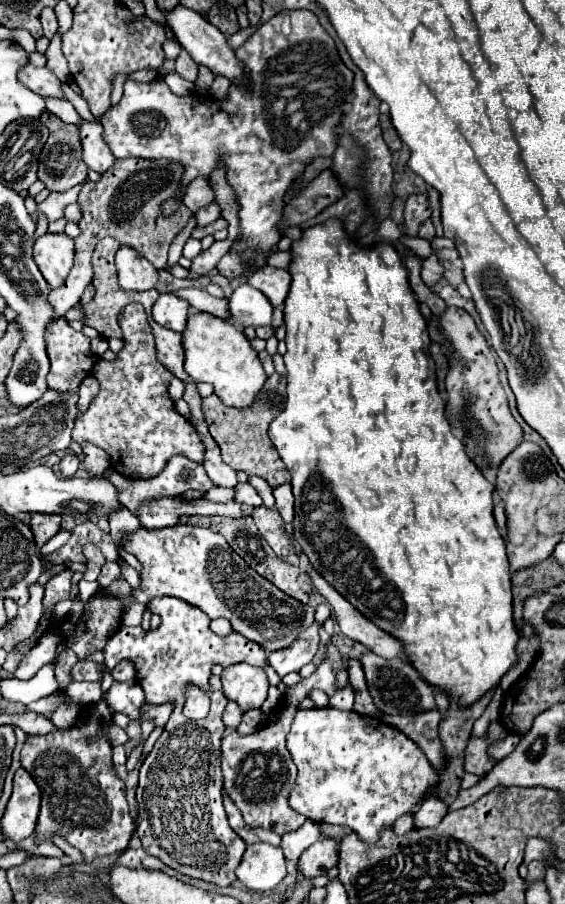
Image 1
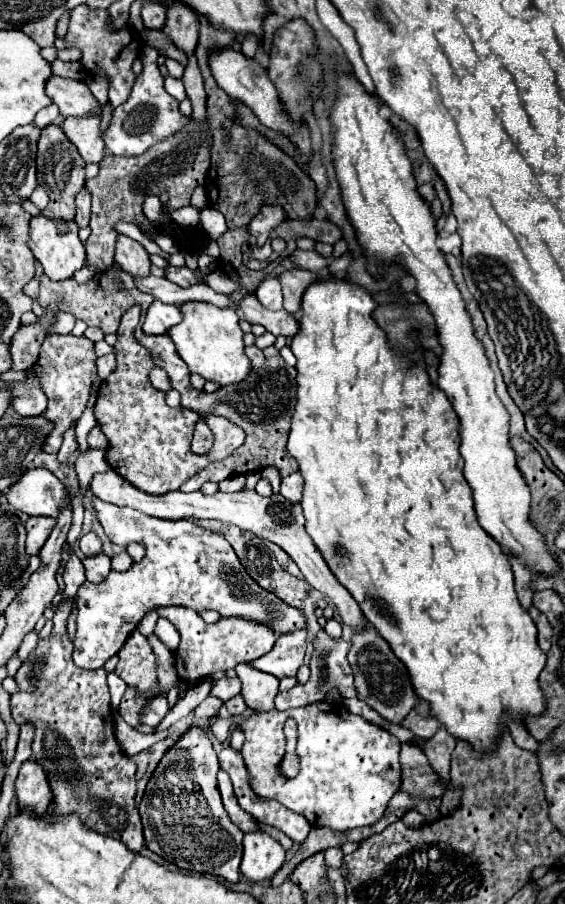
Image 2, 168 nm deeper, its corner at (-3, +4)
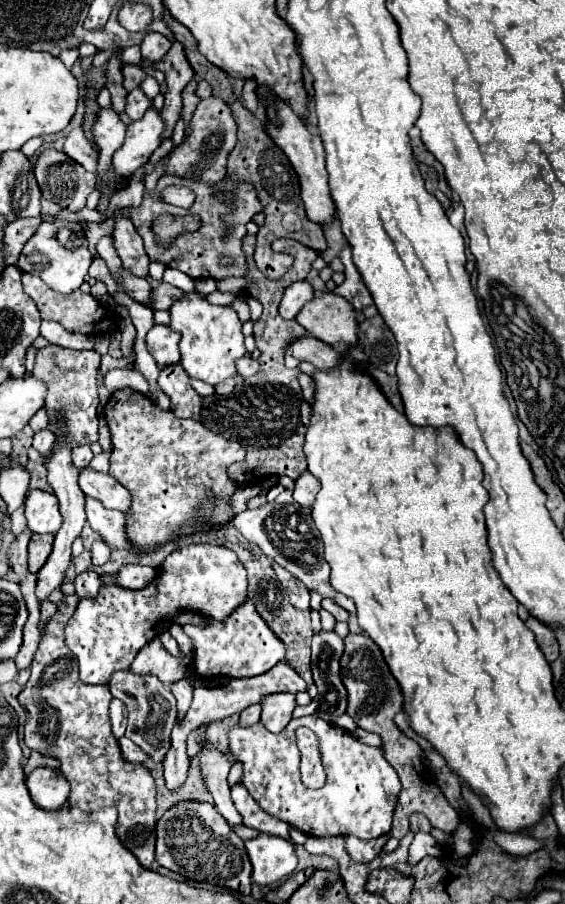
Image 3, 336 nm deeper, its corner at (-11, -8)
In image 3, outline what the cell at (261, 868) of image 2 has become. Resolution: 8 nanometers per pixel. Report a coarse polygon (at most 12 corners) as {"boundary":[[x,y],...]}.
{"boundary":[[279,836],[245,840],[253,882],[291,876],[295,846]]}

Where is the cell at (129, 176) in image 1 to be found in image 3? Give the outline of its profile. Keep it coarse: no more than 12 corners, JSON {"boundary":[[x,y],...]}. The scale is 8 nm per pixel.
{"boundary":[[201,100],[167,172],[217,182],[237,142],[229,106]]}

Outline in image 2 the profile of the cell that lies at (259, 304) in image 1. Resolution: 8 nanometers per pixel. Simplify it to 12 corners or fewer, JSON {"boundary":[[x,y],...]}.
{"boundary":[[263,280],[255,296],[267,310],[281,310],[281,284]]}

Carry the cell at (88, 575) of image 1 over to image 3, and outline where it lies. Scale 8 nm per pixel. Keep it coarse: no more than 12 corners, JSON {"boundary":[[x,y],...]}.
{"boundary":[[95,540],[91,548],[93,562],[109,560],[109,546]]}

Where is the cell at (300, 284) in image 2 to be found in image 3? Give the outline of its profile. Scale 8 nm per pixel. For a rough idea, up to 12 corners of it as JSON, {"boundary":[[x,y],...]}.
{"boundary":[[317,290],[297,322],[325,344],[357,346],[357,312]]}

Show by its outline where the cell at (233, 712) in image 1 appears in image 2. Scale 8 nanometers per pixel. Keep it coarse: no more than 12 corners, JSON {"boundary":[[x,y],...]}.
{"boundary":[[235,696],[225,702],[231,716],[243,714],[247,708],[243,696]]}

